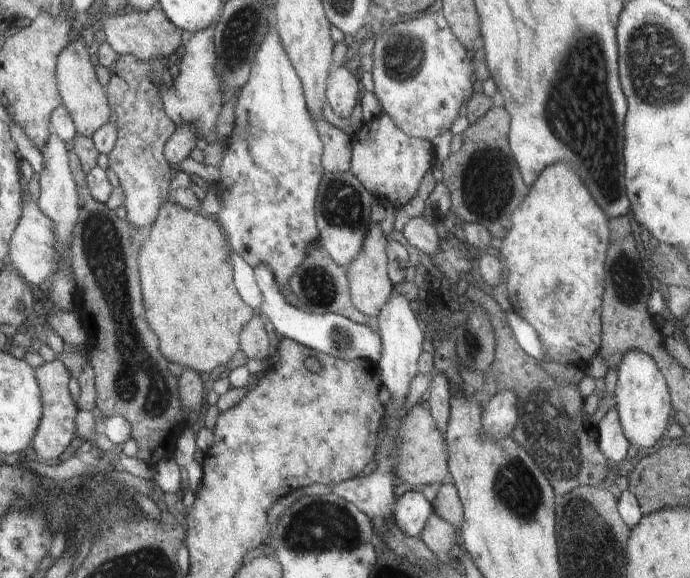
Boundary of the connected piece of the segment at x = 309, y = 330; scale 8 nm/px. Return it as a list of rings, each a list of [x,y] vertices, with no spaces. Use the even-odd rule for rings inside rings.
[[[258,264],[253,267],[254,280],[258,284],[263,294],[263,302],[260,313],[270,318],[277,334],[282,338],[292,338],[312,350],[324,352],[328,356],[340,358],[342,360],[358,360],[358,358],[366,358],[366,360],[374,360],[378,363],[381,358],[381,338],[379,333],[370,330],[369,326],[364,326],[336,313],[314,314],[305,312],[292,306],[284,295],[279,286],[274,272],[266,266],[266,264]]]

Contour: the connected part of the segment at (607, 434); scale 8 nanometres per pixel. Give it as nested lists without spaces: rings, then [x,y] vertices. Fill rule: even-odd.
[[[611,408],[604,414],[604,417],[597,424],[597,428],[600,452],[604,452],[608,460],[620,462],[620,460],[624,460],[624,456],[628,452],[632,454],[630,450],[631,444],[628,442],[628,438],[624,436],[624,432],[622,432],[616,408]]]

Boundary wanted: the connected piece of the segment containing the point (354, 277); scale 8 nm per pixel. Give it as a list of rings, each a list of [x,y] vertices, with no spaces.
[[[371,224],[358,256],[346,267],[346,276],[348,284],[350,284],[350,298],[352,298],[354,308],[358,308],[364,316],[372,316],[372,318],[377,318],[380,309],[388,302],[388,298],[392,296],[395,288],[387,272],[386,241],[387,238],[382,233],[379,224]]]

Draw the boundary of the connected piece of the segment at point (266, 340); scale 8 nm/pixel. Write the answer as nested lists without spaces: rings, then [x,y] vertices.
[[[256,313],[242,328],[240,350],[252,360],[270,360],[270,338],[260,313]]]

